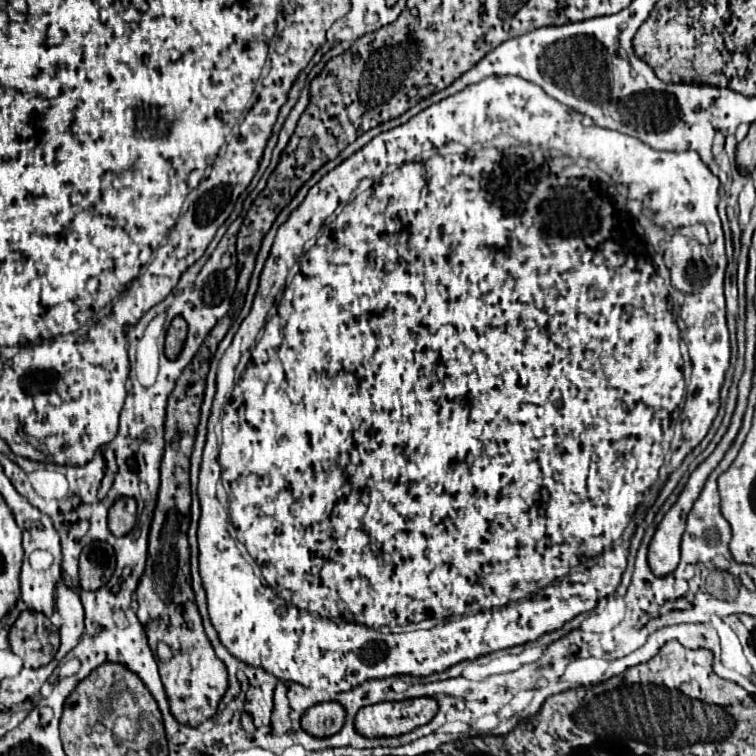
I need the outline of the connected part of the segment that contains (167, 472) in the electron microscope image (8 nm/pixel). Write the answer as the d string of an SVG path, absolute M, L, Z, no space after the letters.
M199 352L193 358L193 362L183 370L173 394L169 396L165 420L165 456L161 464L159 500L149 532L149 558L147 568L135 590L139 602L139 622L143 622L143 626L149 626L149 620L157 620L155 632L149 634L151 644L157 644L161 640L173 650L173 658L169 662L159 662L159 674L173 716L187 726L199 726L207 718L213 718L217 712L217 704L227 690L227 668L215 656L213 646L203 630L201 616L195 604L195 594L189 584L189 458L193 452L195 430L199 424L199 408L203 402L207 372L209 358L205 358L205 354Z

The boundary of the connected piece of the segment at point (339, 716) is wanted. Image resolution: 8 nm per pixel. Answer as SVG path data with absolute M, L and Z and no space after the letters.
M321 702L311 706L303 718L301 726L305 732L313 736L331 736L333 732L339 732L345 722L345 708L339 702Z

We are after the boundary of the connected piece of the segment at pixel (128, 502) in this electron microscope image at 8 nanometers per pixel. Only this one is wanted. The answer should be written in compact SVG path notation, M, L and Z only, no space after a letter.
M117 498L109 508L109 530L115 536L125 536L137 522L137 504L133 498Z

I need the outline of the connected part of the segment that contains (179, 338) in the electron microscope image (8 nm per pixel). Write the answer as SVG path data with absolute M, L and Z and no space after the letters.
M177 316L173 318L169 330L167 330L167 336L165 336L165 356L169 360L175 360L185 344L185 338L187 338L187 322Z

